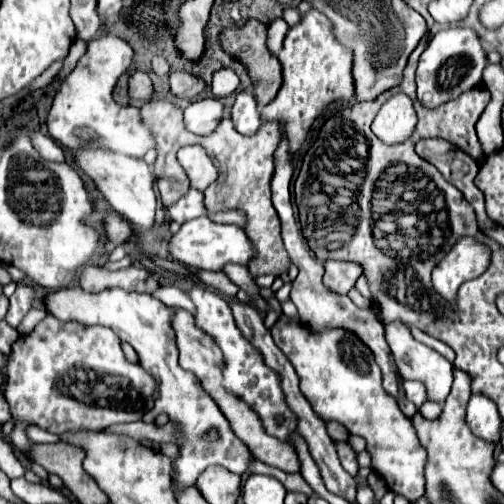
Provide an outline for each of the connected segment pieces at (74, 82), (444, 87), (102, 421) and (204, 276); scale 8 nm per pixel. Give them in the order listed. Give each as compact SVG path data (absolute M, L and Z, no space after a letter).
M107 34L101 38L93 38L87 44L87 52L79 58L77 66L61 80L61 86L55 94L55 100L53 100L49 118L47 118L49 134L59 144L67 148L77 148L79 142L73 130L87 126L97 134L97 142L101 142L103 148L109 148L115 152L143 158L143 154L149 148L155 148L151 132L141 122L139 108L119 106L111 96L117 78L129 68L131 60L133 60L133 48L119 36Z
M447 28L437 32L427 50L419 58L417 68L417 98L425 108L437 108L455 100L463 92L475 88L481 82L483 68L487 64L479 36L471 28Z
M45 316L29 334L19 336L11 346L7 376L9 380L5 388L5 400L13 420L35 424L53 434L79 428L103 430L113 424L135 422L153 408L155 380L143 368L139 368L139 364L125 360L119 338L111 328L105 326L83 326L77 322L61 322L53 316Z
M199 272L197 276L199 276L199 280L201 280L205 286L215 288L215 290L219 290L219 292L231 296L231 298L239 292L239 288L237 288L237 286L227 278L227 274L223 274L223 272Z

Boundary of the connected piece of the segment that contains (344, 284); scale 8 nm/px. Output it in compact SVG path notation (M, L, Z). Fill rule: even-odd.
M327 260L323 266L325 266L323 284L325 284L325 288L329 288L337 294L347 294L355 286L357 278L361 276L361 268L353 262Z

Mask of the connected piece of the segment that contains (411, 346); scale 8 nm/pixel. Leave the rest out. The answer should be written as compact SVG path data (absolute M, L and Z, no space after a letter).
M389 322L385 324L385 340L391 348L391 356L395 360L395 366L397 366L397 372L403 380L419 380L427 386L427 392L429 392L429 400L433 402L443 402L447 396L449 396L449 390L451 390L451 384L453 384L453 364L447 362L439 352L431 350L429 346L417 342L413 336L411 336L411 330L407 324L403 322Z

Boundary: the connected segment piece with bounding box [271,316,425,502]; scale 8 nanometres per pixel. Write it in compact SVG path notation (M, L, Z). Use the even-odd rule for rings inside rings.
M287 316L275 322L271 336L293 364L301 380L301 392L317 416L337 420L349 434L365 438L371 468L389 484L389 490L405 496L409 502L419 500L425 494L425 450L417 440L411 418L401 412L393 396L383 392L381 370L373 354L345 330L311 332L301 322L289 322Z

